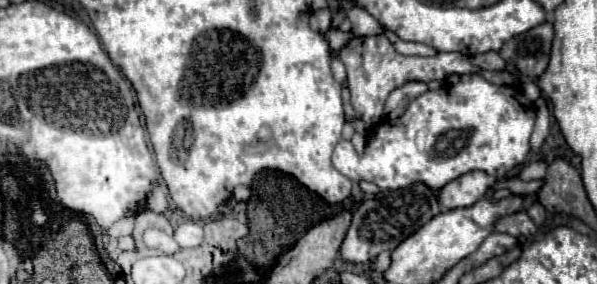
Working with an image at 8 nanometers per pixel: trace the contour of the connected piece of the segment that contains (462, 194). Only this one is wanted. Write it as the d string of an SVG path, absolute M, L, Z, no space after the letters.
M469 171L467 175L461 175L459 179L447 183L439 191L439 201L445 209L457 209L457 207L471 207L479 199L483 199L489 189L495 185L495 177L487 175L485 171Z

